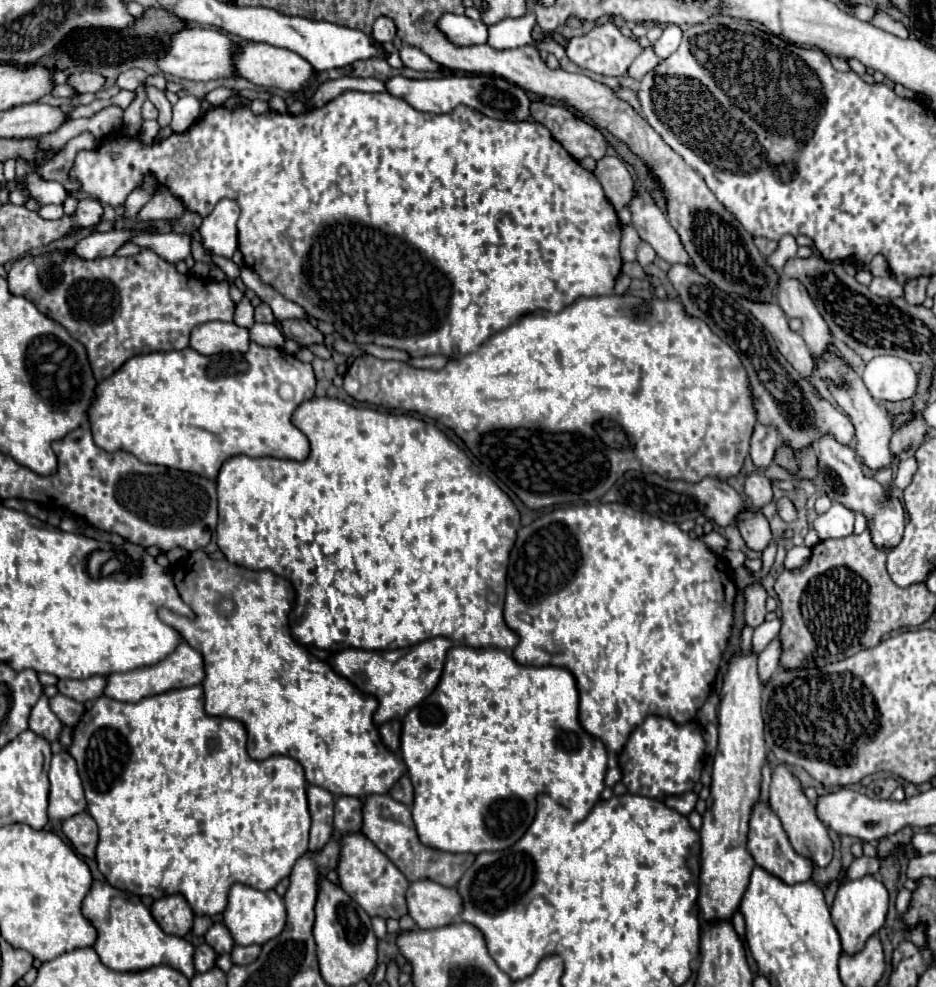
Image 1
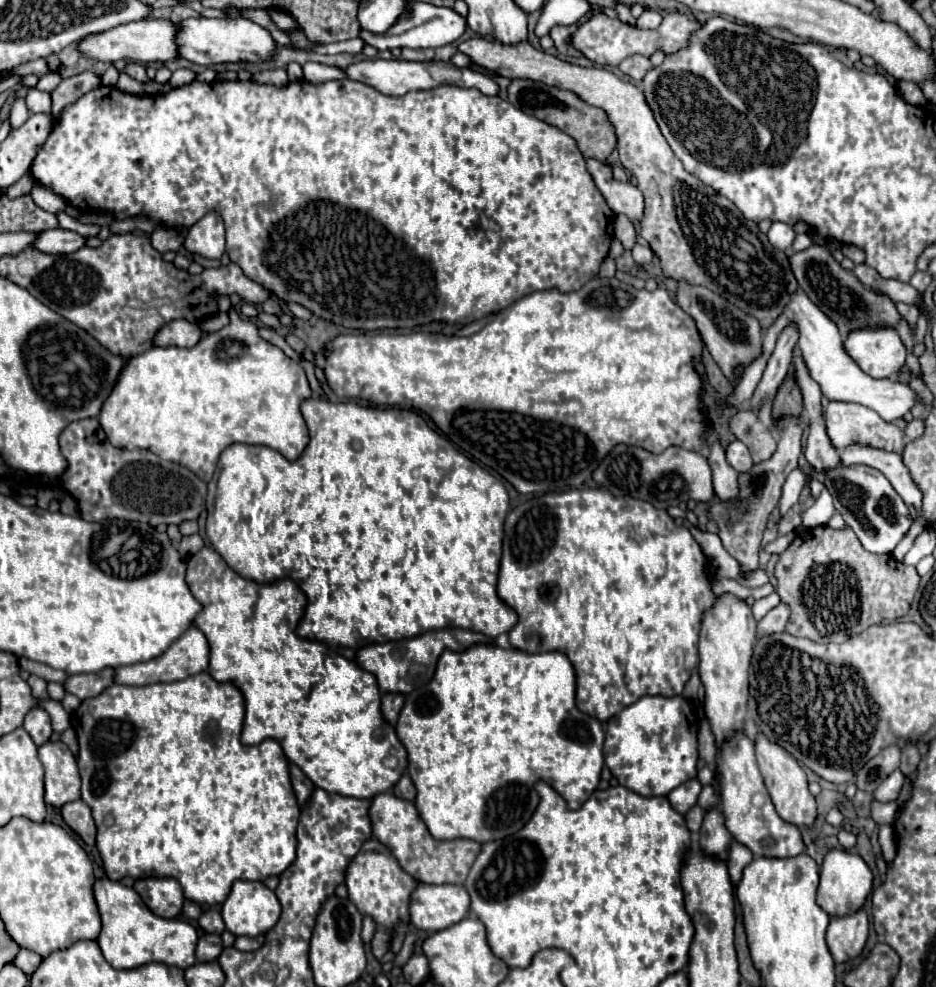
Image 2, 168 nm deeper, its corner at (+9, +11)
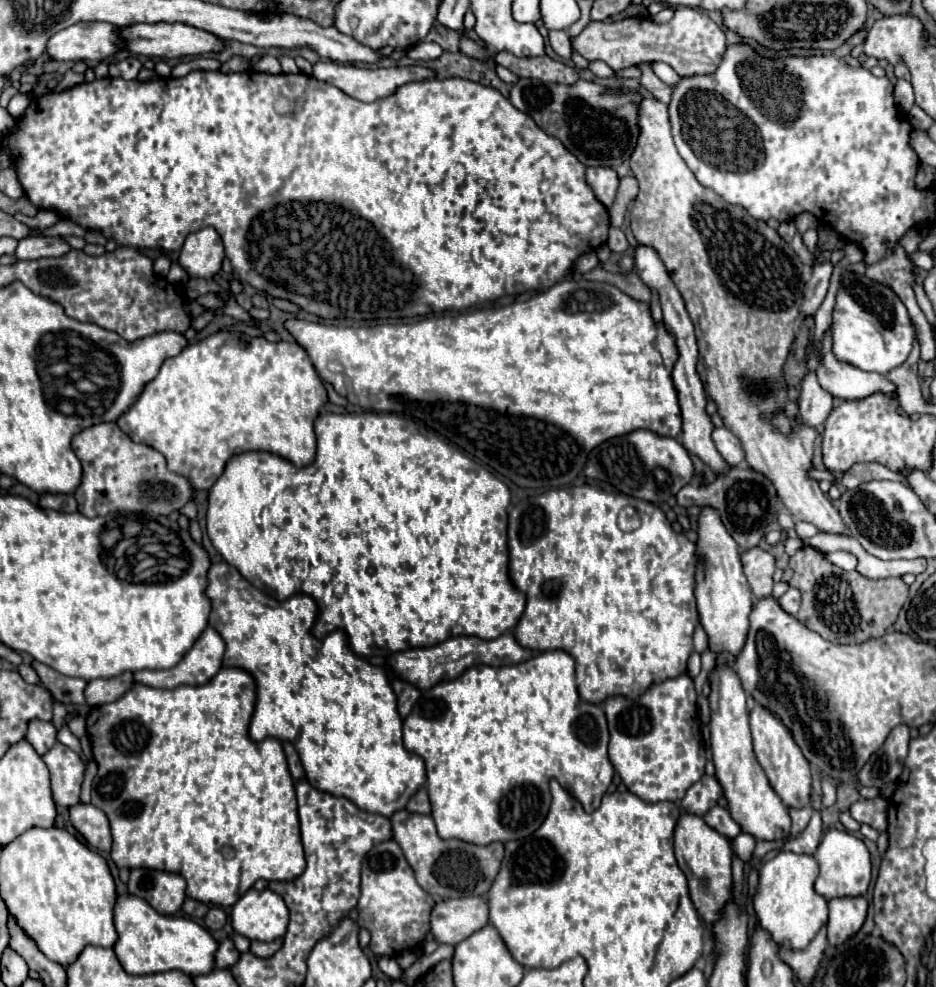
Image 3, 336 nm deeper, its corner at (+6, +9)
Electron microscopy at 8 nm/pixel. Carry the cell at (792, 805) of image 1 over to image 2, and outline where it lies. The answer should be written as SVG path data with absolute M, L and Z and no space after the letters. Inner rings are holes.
M757 733L757 737L755 737L755 755L757 755L759 771L765 779L765 787L771 795L771 801L773 801L779 817L797 827L813 825L813 821L817 817L817 805L815 805L815 797L809 793L807 775L799 767L797 759L791 753L787 753L785 749L781 749L781 745L773 745L773 741L769 741L763 733Z

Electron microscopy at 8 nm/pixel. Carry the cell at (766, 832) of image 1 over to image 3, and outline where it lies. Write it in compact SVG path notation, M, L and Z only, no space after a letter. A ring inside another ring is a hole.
M716 667L710 675L710 685L712 691L708 699L712 709L712 757L716 767L716 779L722 785L724 797L728 801L728 811L732 819L742 827L742 833L748 833L758 841L784 841L790 837L792 821L788 809L782 805L756 761L748 723L750 715L746 709L746 693L742 689L742 683L734 669Z

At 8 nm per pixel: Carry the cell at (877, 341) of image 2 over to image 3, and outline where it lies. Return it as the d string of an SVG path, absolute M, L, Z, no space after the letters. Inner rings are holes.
M848 267L842 271L842 285L836 295L832 313L832 351L840 361L846 361L862 371L876 371L886 375L902 365L914 341L914 327L910 323L904 303L896 293L876 281L866 279L862 267Z

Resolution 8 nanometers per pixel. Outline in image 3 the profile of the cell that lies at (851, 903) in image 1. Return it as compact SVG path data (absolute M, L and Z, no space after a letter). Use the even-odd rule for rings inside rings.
M828 831L822 843L818 845L816 859L820 863L820 875L814 883L814 891L822 895L824 899L836 899L836 897L862 897L868 891L870 885L870 855L862 839L848 831Z

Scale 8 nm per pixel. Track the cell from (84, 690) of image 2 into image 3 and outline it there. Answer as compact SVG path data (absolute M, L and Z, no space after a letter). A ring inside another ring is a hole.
M126 671L118 677L110 677L110 679L92 679L92 681L88 681L88 685L84 689L86 705L94 707L94 705L112 703L112 701L120 699L120 695L124 695L124 691L128 691L130 685L132 685L130 671Z

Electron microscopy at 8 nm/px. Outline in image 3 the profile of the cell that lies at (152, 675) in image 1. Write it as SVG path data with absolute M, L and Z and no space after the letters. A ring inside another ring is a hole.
M206 627L176 667L162 671L134 671L134 681L162 689L172 689L178 685L204 685L212 679L212 675L216 675L216 671L220 671L222 655L222 637L212 627Z

